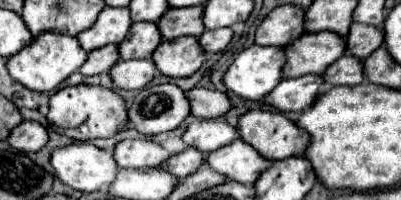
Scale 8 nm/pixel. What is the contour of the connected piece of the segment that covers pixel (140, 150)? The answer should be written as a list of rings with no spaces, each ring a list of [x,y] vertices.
[[[123,140],[115,146],[113,158],[119,168],[159,168],[169,152],[151,140]]]

